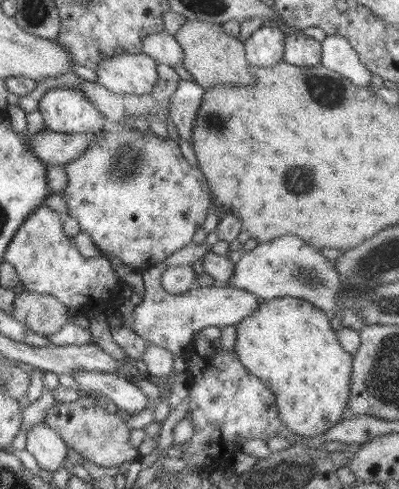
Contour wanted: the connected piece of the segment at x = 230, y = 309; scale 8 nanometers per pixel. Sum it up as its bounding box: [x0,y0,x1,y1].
[116,261,261,360]

